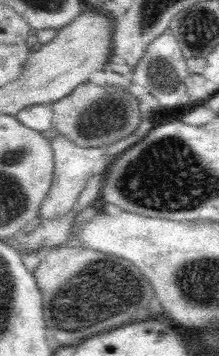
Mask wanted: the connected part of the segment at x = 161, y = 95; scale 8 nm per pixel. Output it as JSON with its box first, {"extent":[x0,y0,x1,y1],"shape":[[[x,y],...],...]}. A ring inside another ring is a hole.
{"extent":[130,27,190,109],"shape":[[[170,27],[156,37],[152,43],[146,45],[136,69],[130,75],[130,81],[134,85],[144,87],[148,93],[152,93],[158,101],[162,109],[176,109],[176,107],[184,107],[190,105],[190,97],[188,97],[188,89],[186,89],[186,79],[190,77],[186,59],[182,55],[182,47],[176,39],[176,35],[170,31]]]}

